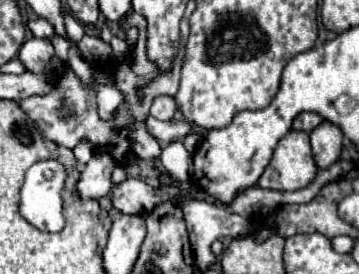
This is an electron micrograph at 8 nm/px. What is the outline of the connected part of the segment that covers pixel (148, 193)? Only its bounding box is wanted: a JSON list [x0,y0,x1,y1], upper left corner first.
[111,179,177,215]

